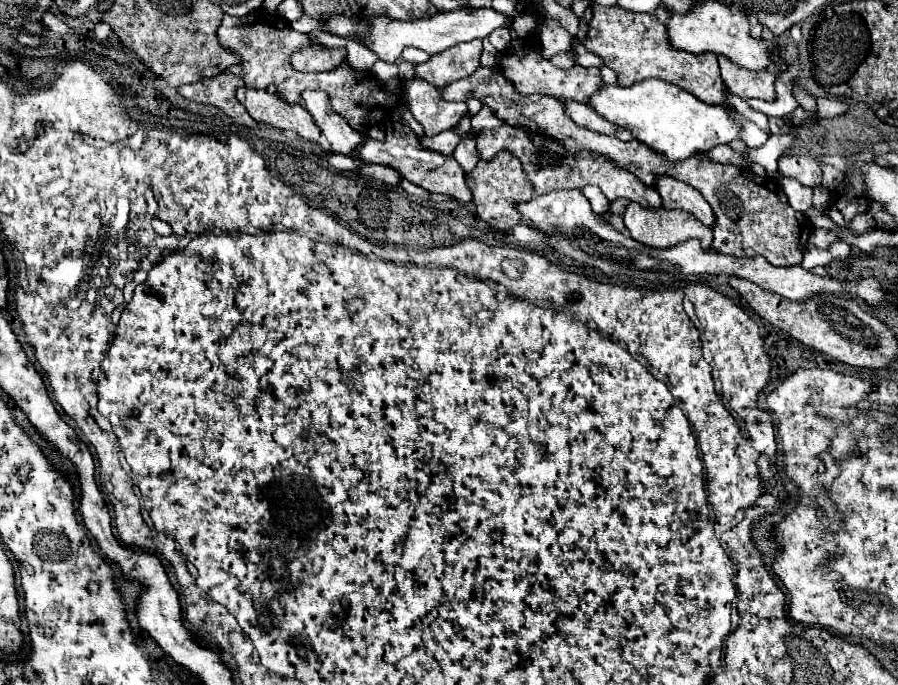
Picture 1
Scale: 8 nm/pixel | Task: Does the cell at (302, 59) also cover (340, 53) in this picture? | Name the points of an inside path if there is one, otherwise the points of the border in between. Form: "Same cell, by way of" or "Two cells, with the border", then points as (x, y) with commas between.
Same cell, by way of (336, 59)

